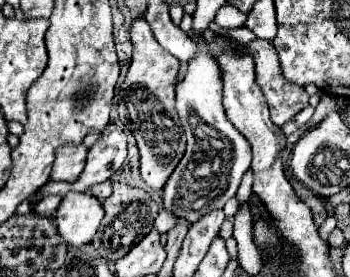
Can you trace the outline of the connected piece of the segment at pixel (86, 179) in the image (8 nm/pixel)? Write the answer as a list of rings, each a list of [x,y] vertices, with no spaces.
[[[108,123],[106,129],[100,133],[98,141],[90,147],[86,167],[78,181],[74,183],[54,183],[48,181],[42,189],[36,191],[38,199],[48,195],[66,195],[68,191],[86,191],[96,183],[102,183],[116,173],[126,159],[126,133],[114,125]]]

